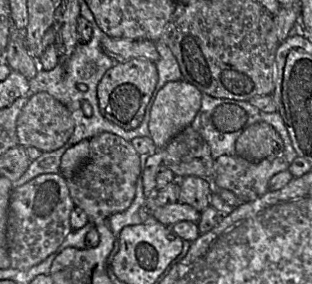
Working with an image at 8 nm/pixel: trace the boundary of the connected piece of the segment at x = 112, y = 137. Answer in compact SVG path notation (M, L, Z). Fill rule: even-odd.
M100 133L89 139L89 144L89 159L74 176L67 179L67 185L75 206L83 209L91 222L109 219L112 215L123 212L130 207L136 194L137 179L142 174L142 159L131 142L113 133Z

